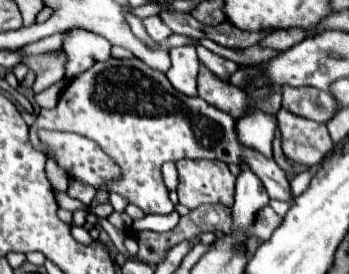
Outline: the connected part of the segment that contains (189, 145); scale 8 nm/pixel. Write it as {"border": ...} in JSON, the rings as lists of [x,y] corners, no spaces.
{"border":[[[111,58],[109,62],[93,64],[81,76],[69,80],[57,106],[39,112],[29,130],[29,138],[31,144],[45,154],[49,150],[41,144],[39,130],[75,132],[93,140],[121,168],[121,176],[111,182],[109,192],[121,194],[129,204],[139,206],[145,214],[169,214],[175,210],[161,176],[161,164],[167,160],[177,162],[181,158],[207,158],[225,164],[237,164],[241,156],[249,158],[249,166],[265,184],[269,198],[293,206],[295,196],[291,194],[287,174],[275,160],[253,154],[253,150],[241,150],[233,124],[233,116],[209,106],[203,98],[177,94],[163,72],[145,66],[141,60]]]}

